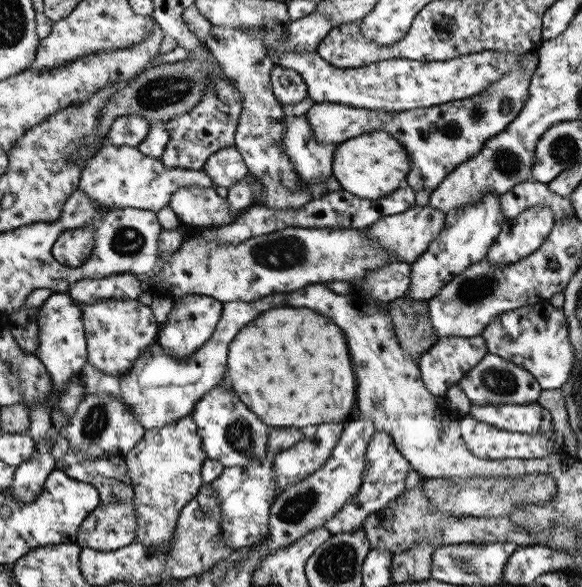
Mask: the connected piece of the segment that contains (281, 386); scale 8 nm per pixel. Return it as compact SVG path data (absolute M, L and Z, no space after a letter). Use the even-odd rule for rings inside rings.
M271 308L259 318L249 322L239 330L229 344L227 374L232 390L237 392L239 400L271 428L293 427L302 429L309 424L337 423L349 419L353 404L356 404L355 374L351 366L351 356L345 344L345 338L329 318L305 310L305 308Z

